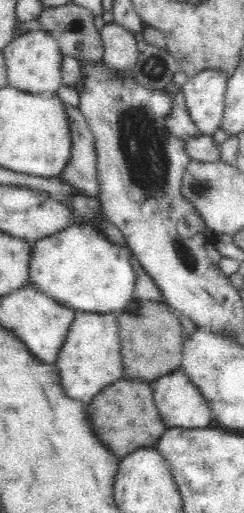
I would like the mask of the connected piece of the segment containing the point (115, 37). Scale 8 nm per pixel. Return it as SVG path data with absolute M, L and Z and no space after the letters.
M115 21L105 23L99 34L105 48L104 64L109 69L130 73L139 57L138 36Z

